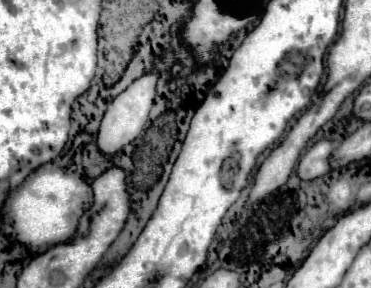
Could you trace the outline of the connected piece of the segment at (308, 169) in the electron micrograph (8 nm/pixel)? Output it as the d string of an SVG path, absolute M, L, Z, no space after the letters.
M320 140L312 148L308 148L298 162L298 170L296 170L298 178L300 180L314 180L314 178L328 174L330 172L330 166L328 166L330 152L332 152L330 140Z

